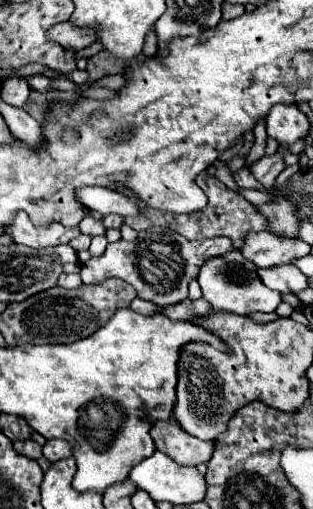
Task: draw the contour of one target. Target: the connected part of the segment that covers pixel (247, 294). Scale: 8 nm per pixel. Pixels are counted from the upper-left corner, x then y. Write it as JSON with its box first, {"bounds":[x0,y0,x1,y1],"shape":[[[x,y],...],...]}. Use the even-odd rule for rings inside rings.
{"bounds":[197,251,283,315],"shape":[[[229,251],[225,255],[207,259],[205,265],[201,267],[197,281],[203,289],[203,297],[211,303],[211,307],[223,309],[223,311],[233,311],[237,315],[251,315],[257,311],[271,313],[283,301],[281,293],[277,293],[277,291],[265,287],[265,283],[261,283],[255,263],[249,263],[249,259],[245,259],[241,255],[241,251]]]}

